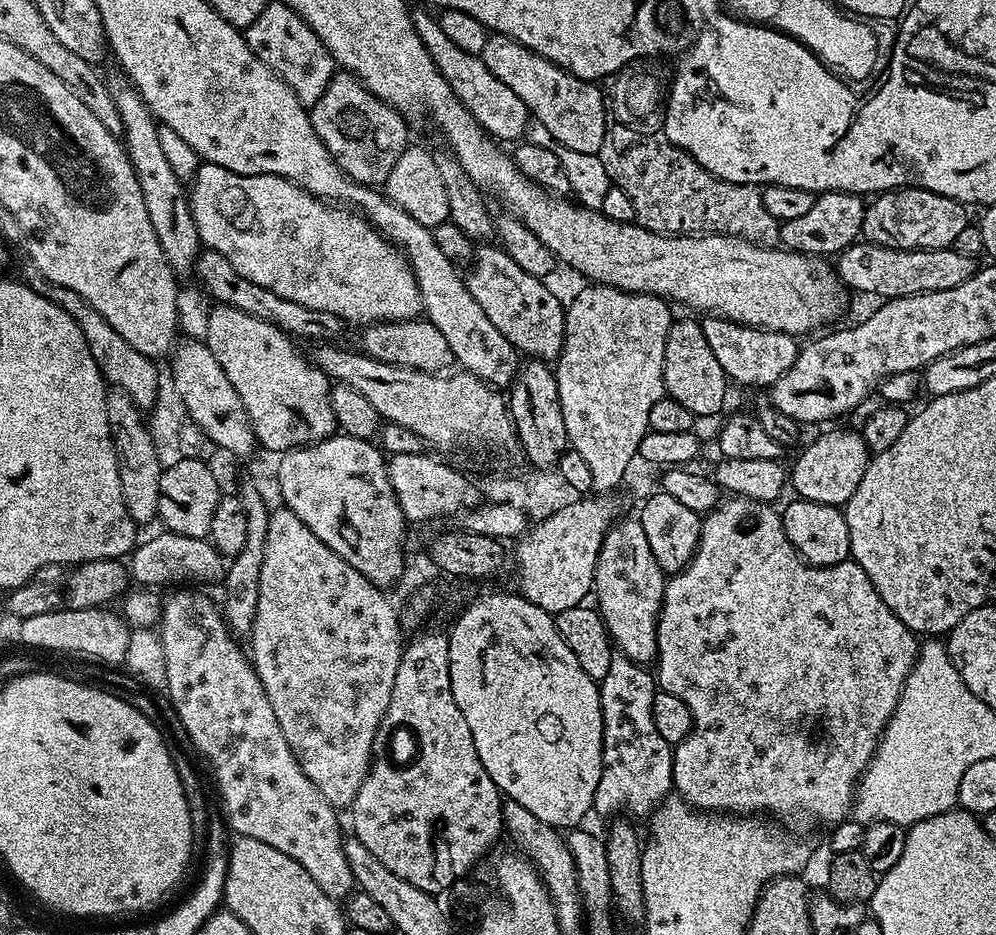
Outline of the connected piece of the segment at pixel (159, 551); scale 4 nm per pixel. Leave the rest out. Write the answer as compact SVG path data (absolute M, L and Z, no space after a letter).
M167 530L161 531L158 534L146 541L144 539L134 548L128 560L128 572L131 579L140 584L144 588L159 588L158 586L182 586L185 584L192 584L188 582L212 582L216 579L221 579L226 570L223 557L213 547L211 541L205 537L190 538L189 535L180 535L177 532L169 532Z

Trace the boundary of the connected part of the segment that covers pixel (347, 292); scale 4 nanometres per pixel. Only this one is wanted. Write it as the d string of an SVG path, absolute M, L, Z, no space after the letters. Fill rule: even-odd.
M201 163L187 189L188 205L205 249L220 252L250 282L302 302L314 310L326 310L340 320L357 320L367 326L385 320L410 320L421 311L418 282L404 253L373 228L359 212L311 196L281 176L239 176L217 164Z

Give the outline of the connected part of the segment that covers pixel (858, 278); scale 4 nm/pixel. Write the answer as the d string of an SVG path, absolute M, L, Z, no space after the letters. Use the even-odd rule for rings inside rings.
M857 242L835 257L834 271L844 287L853 293L880 296L893 300L899 296L930 294L938 290L954 290L978 271L977 261L953 248L938 250L894 250L867 242Z

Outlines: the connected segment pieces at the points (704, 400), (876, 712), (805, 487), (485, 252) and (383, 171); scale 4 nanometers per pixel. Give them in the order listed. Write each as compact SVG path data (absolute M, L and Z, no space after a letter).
M673 319L666 334L666 358L664 359L664 390L667 399L679 402L690 410L693 418L716 416L724 408L730 381L725 376L714 350L706 343L703 323L696 320Z
M729 495L721 499L703 517L700 545L691 562L665 583L664 604L656 623L658 650L654 675L663 691L686 702L692 716L692 728L684 741L675 745L672 754L672 786L679 799L685 800L693 809L709 814L767 814L769 817L777 816L772 818L792 828L816 828L819 824L831 826L849 819L856 786L876 753L880 736L898 706L898 698L916 661L918 636L900 621L886 602L882 602L870 578L866 578L866 570L862 570L855 560L849 558L829 568L815 568L813 564L804 563L794 546L790 546L790 538L786 538L786 530L782 530L780 512L774 509L772 504L763 504L745 496Z
M832 430L820 435L803 450L790 468L788 480L799 499L841 507L856 491L869 459L870 451L859 431Z
M503 248L475 249L470 261L472 269L466 272L466 283L474 302L482 306L486 318L494 322L502 338L510 342L517 353L528 358L552 362L559 357L564 345L564 314L566 305L558 302L550 290L546 290L543 279L534 274L526 274L514 258L505 254Z
M343 70L337 71L336 75L332 77L332 81L326 86L322 98L318 98L318 102L311 105L310 115L314 134L318 134L322 146L326 146L326 150L330 150L334 162L344 172L344 175L358 184L383 185L390 170L394 170L394 162L398 162L398 154L402 154L402 150L407 148L410 143L409 121L395 108L382 102L374 94L370 94L370 90L366 90L366 86L361 84L352 73Z

